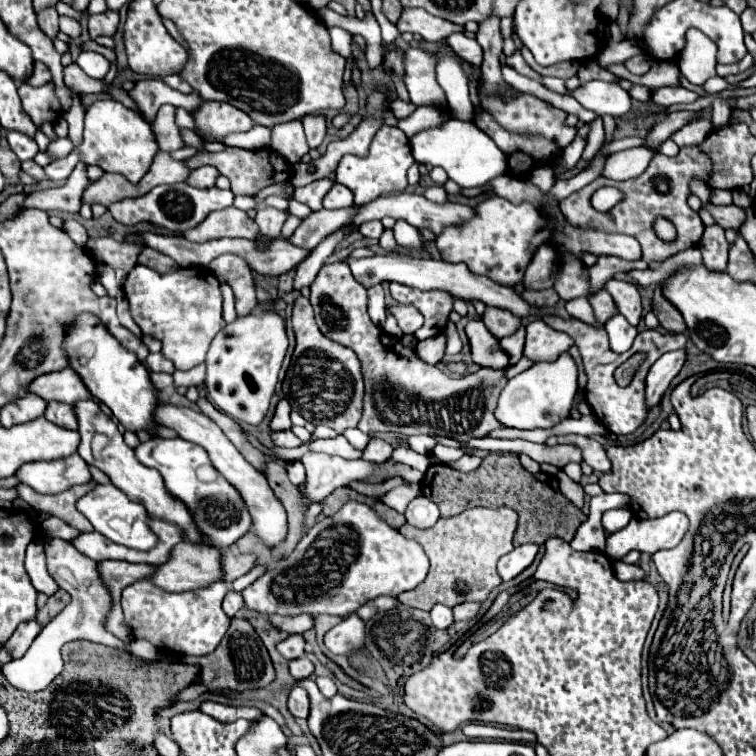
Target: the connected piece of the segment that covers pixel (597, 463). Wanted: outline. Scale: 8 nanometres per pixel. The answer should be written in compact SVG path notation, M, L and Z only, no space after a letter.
M567 434L567 436L551 436L547 440L547 444L549 446L555 446L555 444L579 446L581 452L583 452L583 462L587 462L593 470L597 470L597 472L611 470L611 460L607 458L607 452L605 452L603 444L597 442L595 438L579 436L579 434Z

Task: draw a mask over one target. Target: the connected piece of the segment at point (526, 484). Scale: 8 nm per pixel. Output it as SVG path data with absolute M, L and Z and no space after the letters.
M489 453L483 458L481 468L471 474L459 472L447 464L431 464L423 478L423 494L439 506L441 516L455 516L473 506L513 508L519 514L515 546L525 542L543 544L549 536L559 536L565 542L571 542L575 530L587 520L587 516L561 494L555 476L548 476L545 480L541 480L540 476L541 472L533 475L523 470L516 454Z

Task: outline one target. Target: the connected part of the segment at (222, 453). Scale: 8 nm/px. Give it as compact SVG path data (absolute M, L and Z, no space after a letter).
M161 404L155 412L155 420L173 428L173 430L177 430L179 438L189 440L193 444L199 444L201 448L207 450L211 464L221 472L223 478L227 478L227 482L231 482L231 486L235 486L235 490L239 490L243 502L247 502L247 510L249 510L251 522L253 522L251 532L265 546L273 548L273 546L283 542L283 538L287 536L287 512L283 510L283 504L279 502L279 498L275 498L275 492L271 490L265 474L255 470L251 464L247 464L243 454L239 454L239 450L231 444L231 440L223 434L223 430L211 418L207 418L205 414L201 414L197 410L191 410L191 408Z

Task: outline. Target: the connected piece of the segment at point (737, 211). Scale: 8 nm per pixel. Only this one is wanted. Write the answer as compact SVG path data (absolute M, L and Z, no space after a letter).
M705 202L707 212L713 216L713 220L721 226L721 228L739 228L745 220L745 212L737 206L715 206L711 202Z

